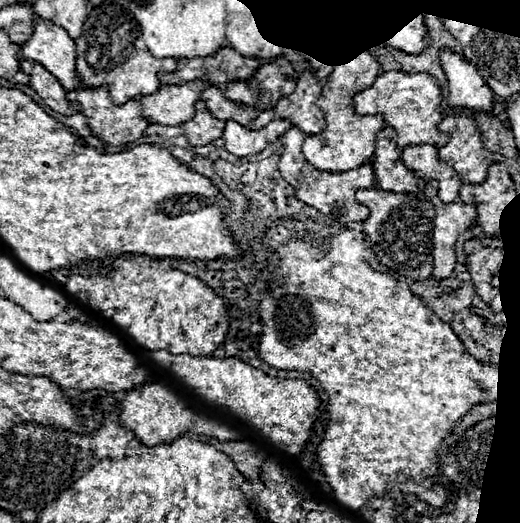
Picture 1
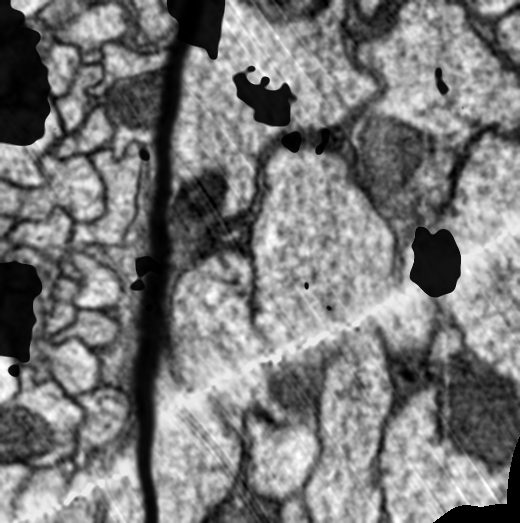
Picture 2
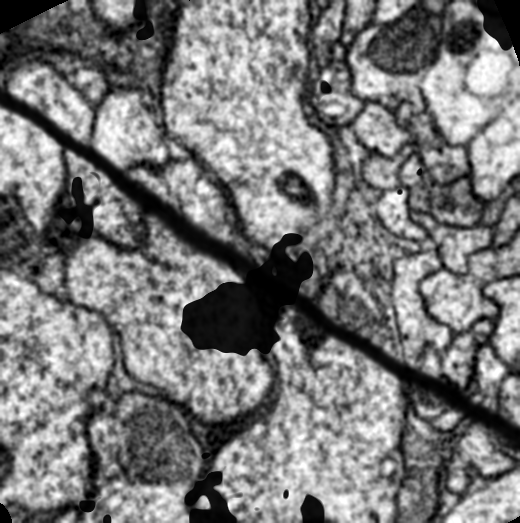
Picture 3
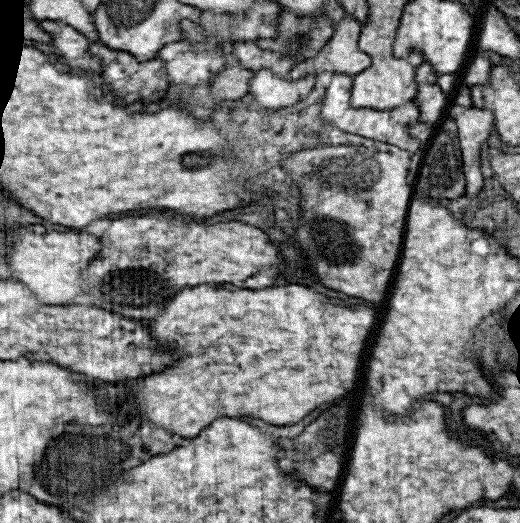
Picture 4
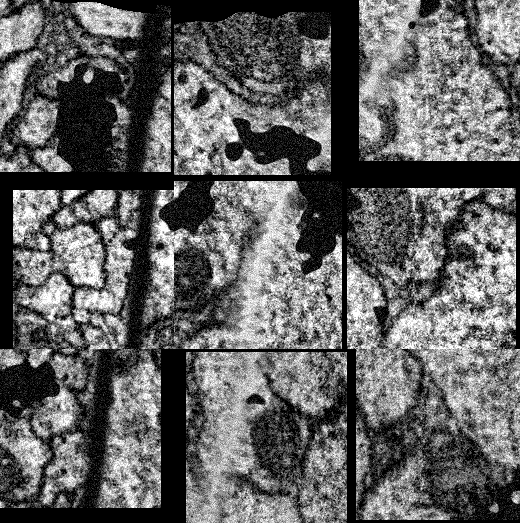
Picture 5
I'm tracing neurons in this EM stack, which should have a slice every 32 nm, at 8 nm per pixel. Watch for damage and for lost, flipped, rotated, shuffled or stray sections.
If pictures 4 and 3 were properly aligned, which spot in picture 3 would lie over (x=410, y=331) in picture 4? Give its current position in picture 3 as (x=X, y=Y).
(x=276, y=469)

